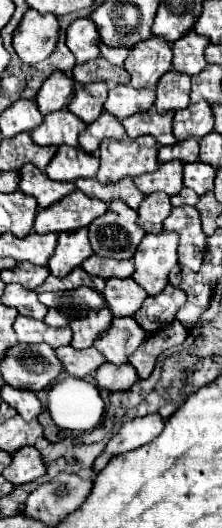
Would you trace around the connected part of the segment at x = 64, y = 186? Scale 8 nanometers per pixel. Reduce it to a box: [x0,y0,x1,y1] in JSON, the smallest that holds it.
[19,163,77,209]

